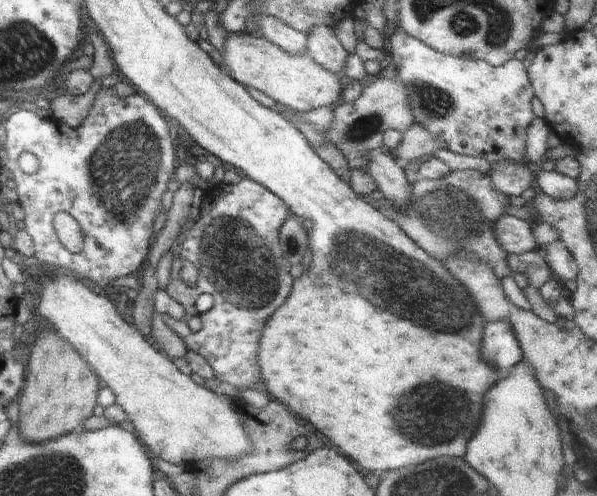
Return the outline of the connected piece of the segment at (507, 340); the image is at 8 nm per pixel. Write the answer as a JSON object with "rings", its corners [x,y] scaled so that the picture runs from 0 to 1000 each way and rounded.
{"rings":[[[849,645],[819,649],[809,669],[809,718],[839,758],[849,758],[874,726],[874,710]]]}

